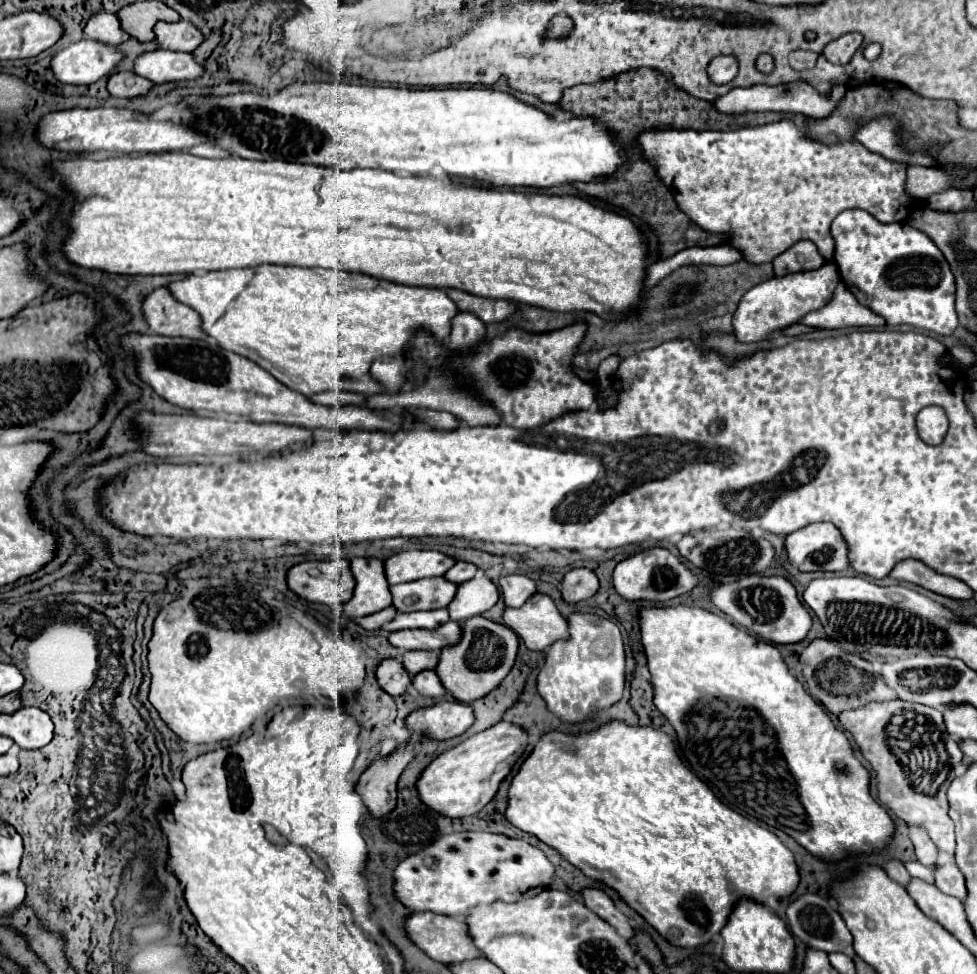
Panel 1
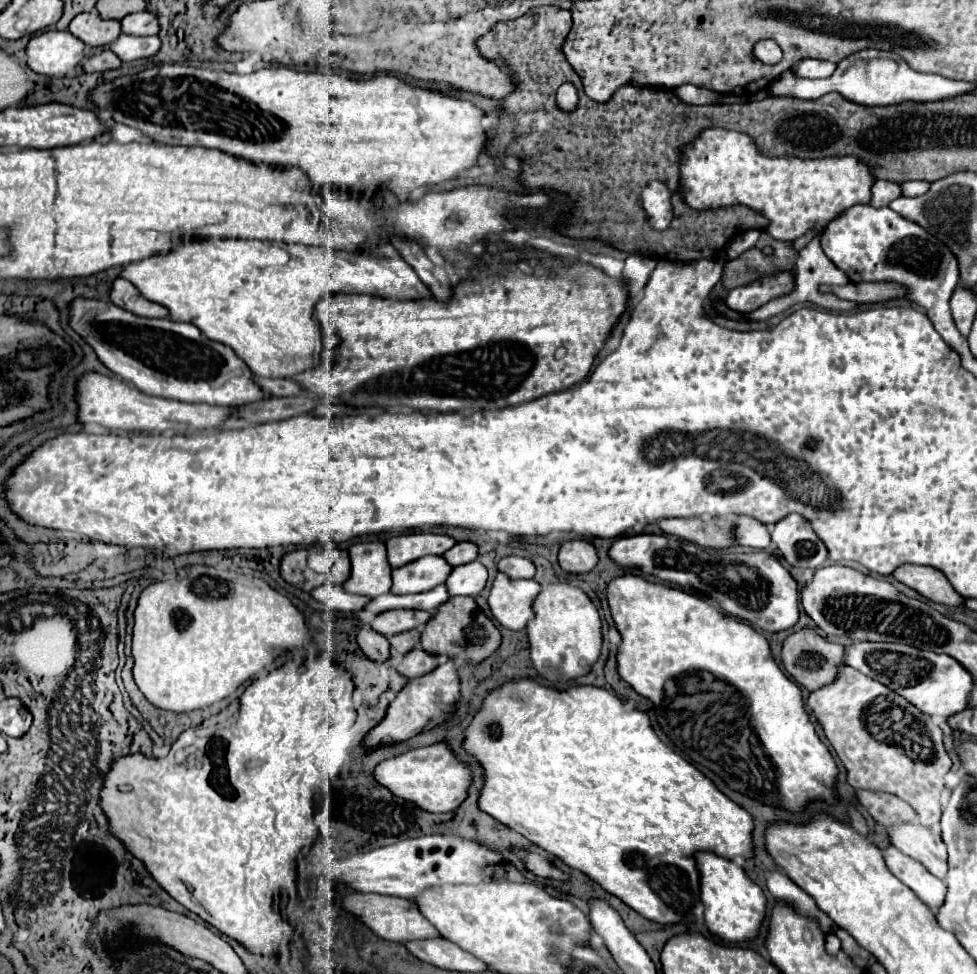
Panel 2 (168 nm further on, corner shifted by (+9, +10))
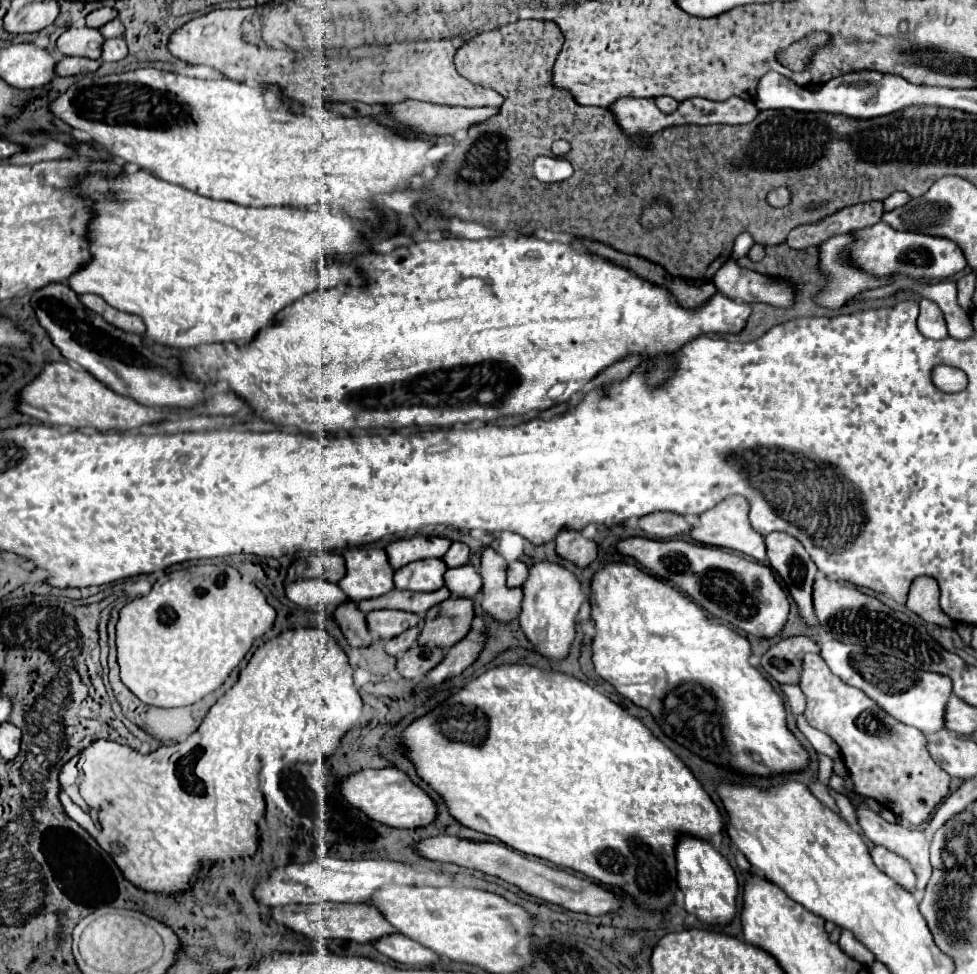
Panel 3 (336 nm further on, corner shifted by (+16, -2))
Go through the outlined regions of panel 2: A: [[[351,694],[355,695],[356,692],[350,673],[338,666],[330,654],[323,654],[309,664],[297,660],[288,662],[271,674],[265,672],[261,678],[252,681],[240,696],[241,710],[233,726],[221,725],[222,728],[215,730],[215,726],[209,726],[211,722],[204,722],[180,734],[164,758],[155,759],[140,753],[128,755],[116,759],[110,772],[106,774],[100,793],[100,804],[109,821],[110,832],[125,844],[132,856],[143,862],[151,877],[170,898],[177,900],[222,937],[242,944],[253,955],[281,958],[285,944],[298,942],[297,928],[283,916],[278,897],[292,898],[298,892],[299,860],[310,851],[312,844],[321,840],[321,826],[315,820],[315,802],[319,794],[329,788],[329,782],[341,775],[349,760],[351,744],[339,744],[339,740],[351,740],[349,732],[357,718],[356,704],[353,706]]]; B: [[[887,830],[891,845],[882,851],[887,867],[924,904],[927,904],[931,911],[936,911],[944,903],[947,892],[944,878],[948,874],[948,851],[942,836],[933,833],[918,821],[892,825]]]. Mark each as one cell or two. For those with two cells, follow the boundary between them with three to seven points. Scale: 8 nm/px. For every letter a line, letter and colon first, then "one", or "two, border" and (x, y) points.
A: one
B: two, border (891, 845), (919, 861), (934, 875), (943, 880)

